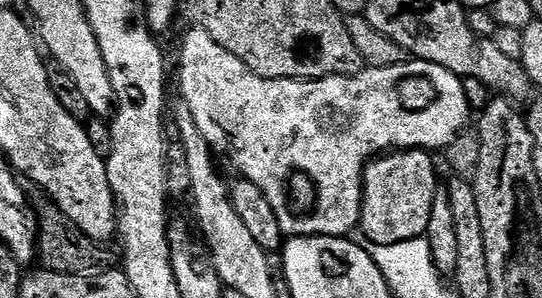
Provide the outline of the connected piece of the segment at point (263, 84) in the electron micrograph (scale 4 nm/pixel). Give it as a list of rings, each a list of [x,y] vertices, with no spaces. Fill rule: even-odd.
[[[189,28],[185,34],[185,39],[181,42],[181,94],[180,101],[187,104],[187,108],[191,112],[191,116],[195,118],[195,128],[199,128],[199,132],[203,132],[203,140],[207,140],[207,144],[213,149],[214,155],[226,158],[235,169],[238,170],[240,177],[244,181],[255,184],[255,188],[259,188],[259,192],[271,190],[273,196],[273,172],[275,172],[275,154],[297,154],[297,152],[305,152],[313,154],[313,150],[317,150],[317,154],[335,154],[339,158],[335,158],[335,162],[343,160],[343,168],[341,168],[341,178],[343,178],[343,188],[345,188],[345,198],[347,202],[339,204],[339,212],[335,214],[335,228],[342,236],[349,236],[358,229],[361,220],[361,181],[365,178],[365,168],[367,163],[386,152],[400,152],[402,150],[424,150],[426,152],[444,151],[452,142],[461,134],[466,133],[469,122],[469,98],[467,95],[467,87],[460,78],[456,78],[451,72],[447,72],[447,68],[439,68],[439,64],[431,64],[420,60],[406,60],[399,63],[395,68],[375,68],[370,66],[364,70],[360,70],[357,74],[351,76],[331,76],[330,78],[315,78],[312,80],[302,80],[300,78],[264,78],[255,72],[251,72],[251,68],[247,68],[247,64],[243,64],[243,60],[239,60],[239,56],[231,56],[231,52],[227,52],[227,48],[223,48],[219,44],[215,44],[215,40],[211,40],[211,36],[207,36],[207,32],[196,28]]]

